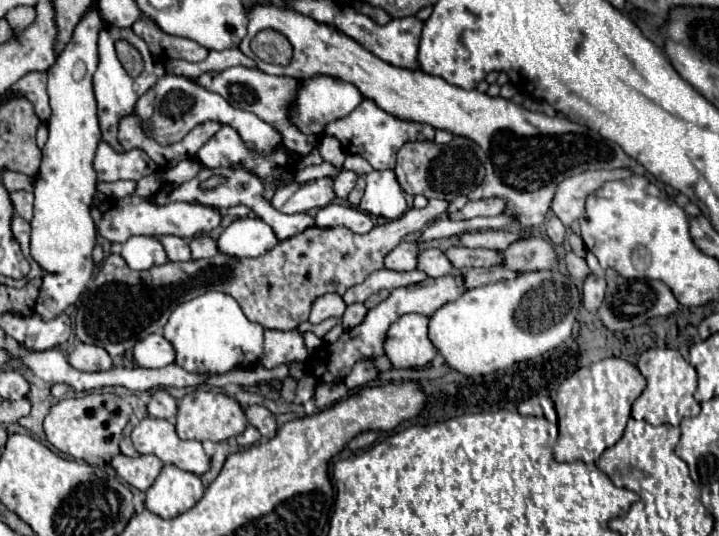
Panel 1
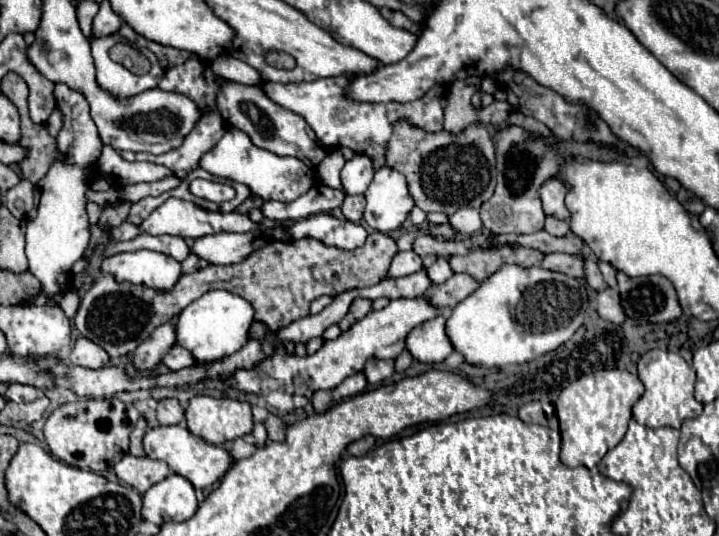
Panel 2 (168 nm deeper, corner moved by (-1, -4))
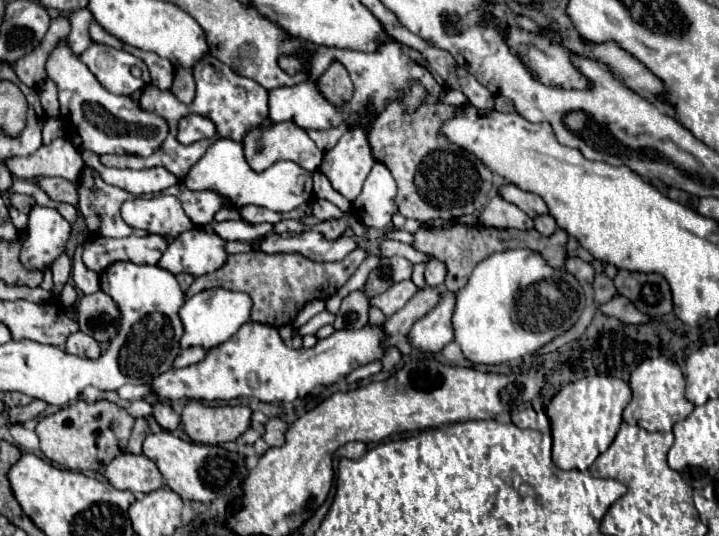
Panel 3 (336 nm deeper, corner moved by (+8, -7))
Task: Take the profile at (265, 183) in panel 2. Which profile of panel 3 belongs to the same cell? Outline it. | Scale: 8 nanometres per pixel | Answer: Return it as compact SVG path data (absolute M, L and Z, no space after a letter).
M219 138L207 148L205 156L197 164L193 164L183 182L189 190L213 190L225 196L229 200L229 206L233 208L255 204L255 206L265 206L273 212L291 212L297 206L311 200L313 196L311 176L313 174L309 170L289 160L279 160L265 172L257 174L249 168L241 142L235 142L231 138Z

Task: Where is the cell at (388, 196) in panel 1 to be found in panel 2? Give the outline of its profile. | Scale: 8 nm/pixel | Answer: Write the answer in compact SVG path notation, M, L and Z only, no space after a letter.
M382 167L374 173L374 179L364 195L364 221L368 227L382 233L398 229L414 207L404 175L390 167Z

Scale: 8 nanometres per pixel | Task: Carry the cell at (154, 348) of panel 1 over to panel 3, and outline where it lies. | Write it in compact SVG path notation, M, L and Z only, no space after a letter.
M185 348L185 350L181 350L181 354L175 358L173 366L175 366L175 368L185 368L185 366L191 366L191 364L201 362L205 356L207 356L207 350L205 350L205 348Z

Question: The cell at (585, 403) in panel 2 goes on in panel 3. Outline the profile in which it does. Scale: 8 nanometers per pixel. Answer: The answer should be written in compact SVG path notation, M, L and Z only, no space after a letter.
M591 374L589 378L567 384L545 408L551 425L552 460L555 466L561 470L585 472L593 460L613 442L617 428L621 426L621 414L629 400L629 384L613 376Z

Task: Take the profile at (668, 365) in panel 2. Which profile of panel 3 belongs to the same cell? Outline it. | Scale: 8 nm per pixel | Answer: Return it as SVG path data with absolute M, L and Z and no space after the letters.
M665 356L651 358L651 360L645 360L643 364L639 364L631 372L629 386L633 390L633 400L623 410L623 420L627 424L639 424L641 428L645 428L649 432L657 432L657 430L669 432L677 420L683 420L693 412L693 404L689 400L685 400L683 372L673 360L669 360Z

